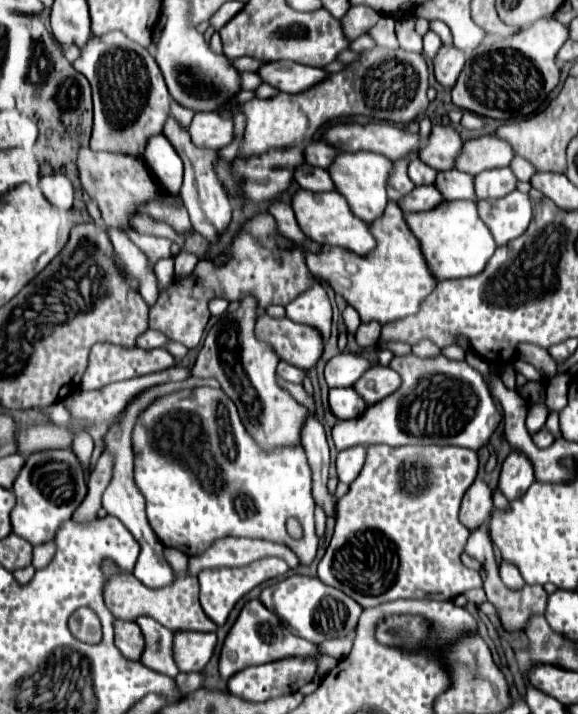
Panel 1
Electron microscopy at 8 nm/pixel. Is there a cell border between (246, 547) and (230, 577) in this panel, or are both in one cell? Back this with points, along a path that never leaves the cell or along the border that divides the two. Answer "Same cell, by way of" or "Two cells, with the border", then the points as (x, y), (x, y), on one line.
Two cells, with the border (212, 569), (249, 566), (252, 562), (256, 562), (256, 560), (276, 557), (286, 561), (290, 572)

